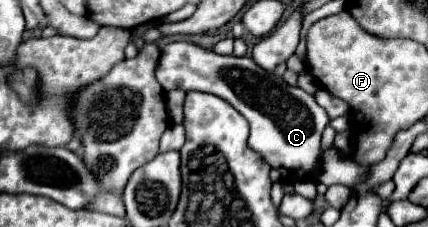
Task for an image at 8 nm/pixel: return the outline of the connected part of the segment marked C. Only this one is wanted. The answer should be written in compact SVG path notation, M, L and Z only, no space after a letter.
M175 41L163 47L155 77L165 91L177 87L183 91L195 89L213 93L231 103L249 121L249 147L261 153L275 169L299 171L299 175L283 175L283 179L295 181L301 175L309 175L315 169L315 163L321 159L321 133L329 123L329 117L317 105L313 95L299 87L287 85L281 77L261 67L257 77L257 67L259 65L251 57L225 57L193 43Z

